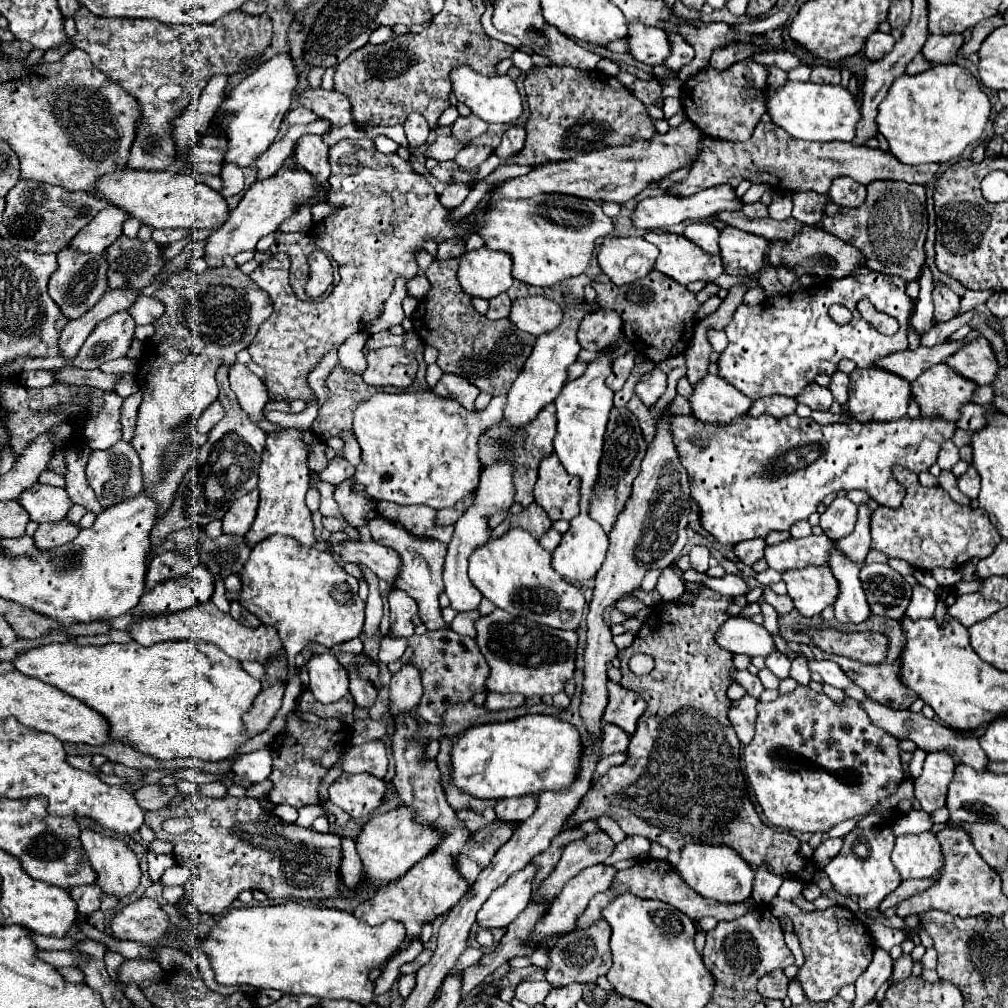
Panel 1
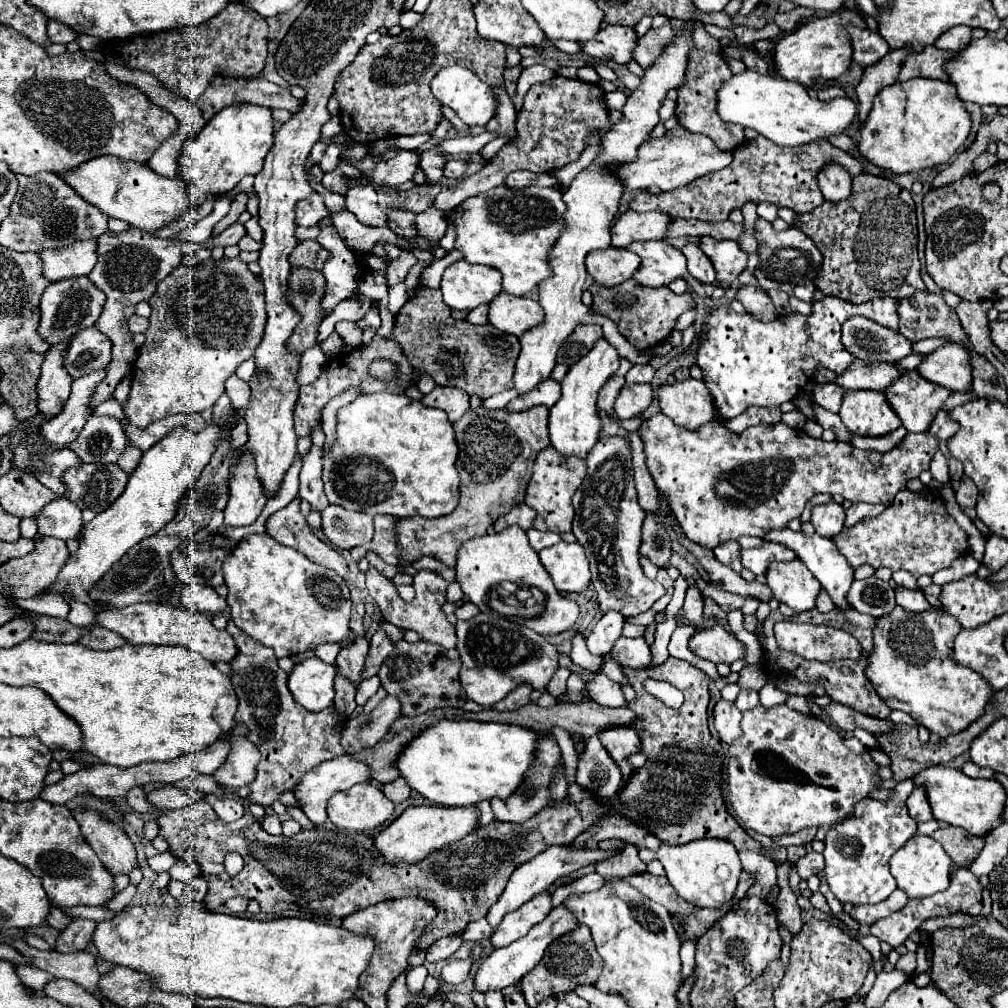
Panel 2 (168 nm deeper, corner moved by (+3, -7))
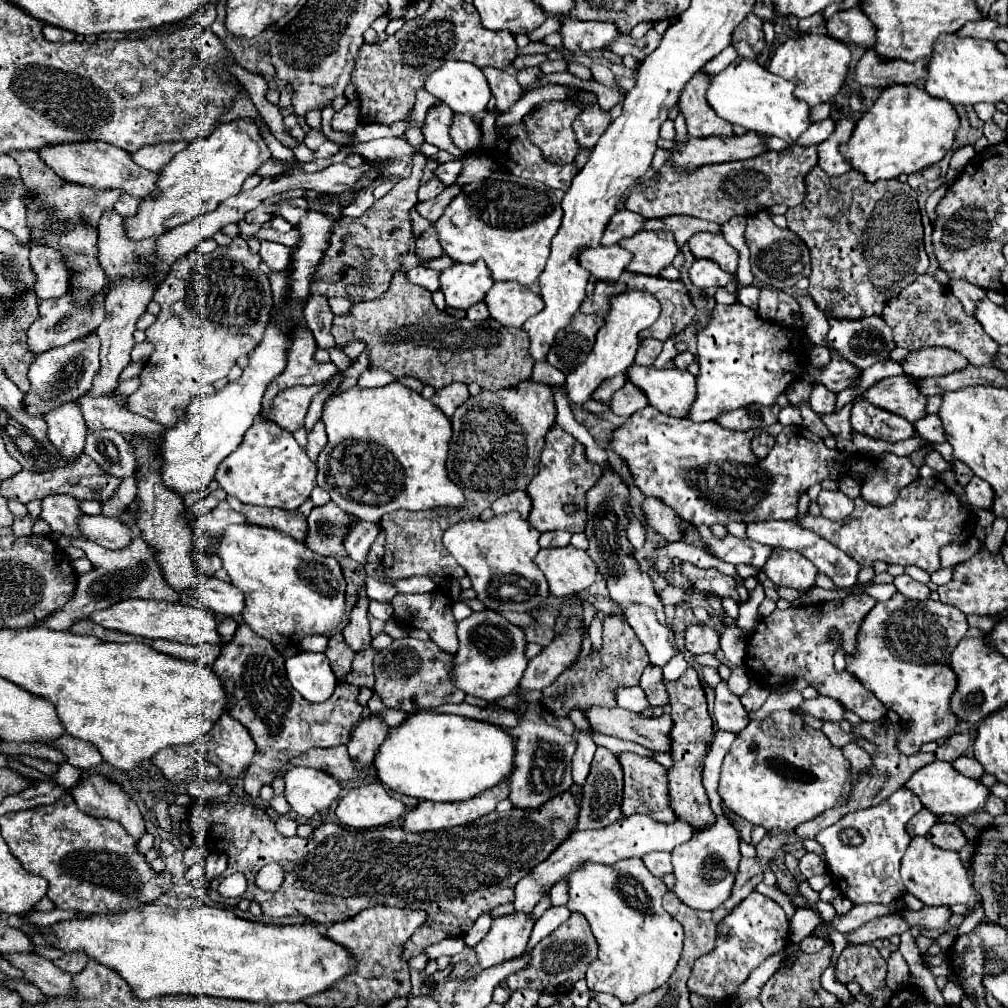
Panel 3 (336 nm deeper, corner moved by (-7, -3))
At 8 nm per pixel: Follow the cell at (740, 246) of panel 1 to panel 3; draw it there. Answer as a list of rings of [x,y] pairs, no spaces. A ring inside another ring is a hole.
[[[712,232],[692,234],[688,246],[694,258],[708,258],[716,262],[724,272],[736,274],[738,252],[724,240],[722,234],[712,234]]]

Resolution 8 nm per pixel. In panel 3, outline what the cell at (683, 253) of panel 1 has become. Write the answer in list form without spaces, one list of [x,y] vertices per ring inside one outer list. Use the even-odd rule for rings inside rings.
[[[666,230],[638,232],[630,238],[622,238],[618,246],[626,248],[632,254],[632,260],[626,266],[626,270],[634,274],[648,274],[648,276],[658,276],[662,268],[672,264],[678,252],[672,232]]]

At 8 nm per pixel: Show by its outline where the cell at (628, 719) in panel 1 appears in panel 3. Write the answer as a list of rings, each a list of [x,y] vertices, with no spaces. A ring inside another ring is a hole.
[[[624,752],[618,756],[620,766],[624,770],[624,802],[622,802],[622,814],[632,816],[632,814],[648,814],[654,820],[660,822],[674,822],[676,814],[670,806],[670,796],[668,796],[668,776],[666,768],[654,760],[640,758],[638,754]]]

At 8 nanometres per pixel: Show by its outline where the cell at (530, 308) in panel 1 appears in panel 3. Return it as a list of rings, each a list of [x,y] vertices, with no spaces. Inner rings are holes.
[[[496,282],[484,296],[490,318],[504,326],[522,328],[524,320],[544,308],[544,302],[532,290],[516,282]]]

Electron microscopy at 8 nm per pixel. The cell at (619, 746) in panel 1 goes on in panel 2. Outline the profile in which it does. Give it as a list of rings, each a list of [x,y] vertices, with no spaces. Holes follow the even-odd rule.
[[[598,736],[588,738],[586,752],[578,764],[576,782],[580,782],[584,788],[590,788],[590,792],[602,796],[604,800],[614,796],[622,784],[622,772],[618,764],[612,760],[608,750],[602,748]]]

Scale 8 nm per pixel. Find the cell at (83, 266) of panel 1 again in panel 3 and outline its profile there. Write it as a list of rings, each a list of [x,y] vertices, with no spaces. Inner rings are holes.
[[[64,294],[60,300],[44,300],[40,302],[40,316],[38,320],[26,330],[28,334],[28,350],[32,354],[42,354],[46,350],[64,346],[72,340],[84,338],[88,332],[94,332],[100,326],[100,320],[104,320],[104,296],[96,298],[96,304],[92,308],[76,308],[72,304],[72,296]]]

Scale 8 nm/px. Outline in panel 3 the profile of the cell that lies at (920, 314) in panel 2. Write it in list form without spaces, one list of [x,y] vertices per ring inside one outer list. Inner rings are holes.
[[[930,274],[916,276],[916,280],[908,284],[898,296],[890,298],[882,310],[882,318],[892,328],[894,344],[906,350],[946,346],[968,358],[970,364],[988,366],[992,366],[992,358],[998,352],[998,344],[980,328],[978,320],[974,316],[968,316],[960,300],[956,300],[956,296],[948,292],[948,286],[938,284]]]

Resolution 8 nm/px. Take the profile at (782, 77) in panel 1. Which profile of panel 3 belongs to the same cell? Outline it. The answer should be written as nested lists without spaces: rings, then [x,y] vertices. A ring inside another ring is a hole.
[[[748,14],[744,18],[744,24],[738,24],[732,32],[732,44],[730,44],[738,56],[756,60],[760,50],[764,48],[764,32],[762,32],[762,20],[756,14]]]

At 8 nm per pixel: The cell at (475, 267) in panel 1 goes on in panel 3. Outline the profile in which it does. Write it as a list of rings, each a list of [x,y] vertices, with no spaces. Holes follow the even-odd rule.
[[[482,260],[474,264],[454,264],[452,268],[446,268],[440,272],[440,290],[446,298],[448,308],[458,308],[458,310],[468,310],[472,304],[482,302],[486,292],[492,288],[494,280],[488,276],[488,268]]]

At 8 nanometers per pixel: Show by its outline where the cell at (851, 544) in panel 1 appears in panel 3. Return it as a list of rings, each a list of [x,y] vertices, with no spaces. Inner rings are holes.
[[[882,454],[876,470],[862,484],[862,498],[870,504],[884,506],[896,500],[904,484],[914,482],[920,476],[920,468],[910,458],[898,458],[894,454]]]

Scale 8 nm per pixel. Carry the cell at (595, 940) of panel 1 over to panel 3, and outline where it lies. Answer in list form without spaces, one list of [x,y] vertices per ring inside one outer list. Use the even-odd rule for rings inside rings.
[[[572,914],[564,924],[560,924],[550,936],[546,936],[540,944],[534,946],[532,958],[526,968],[514,972],[506,978],[508,990],[518,988],[532,988],[546,994],[568,994],[572,986],[586,976],[588,964],[598,956],[596,940],[592,940],[592,932],[588,922],[580,914]]]

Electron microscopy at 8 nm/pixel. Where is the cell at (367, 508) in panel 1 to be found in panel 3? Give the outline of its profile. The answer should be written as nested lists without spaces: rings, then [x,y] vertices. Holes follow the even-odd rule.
[[[356,520],[356,524],[352,524],[350,528],[350,534],[344,542],[344,548],[348,552],[348,556],[352,560],[356,560],[358,564],[366,566],[366,556],[368,556],[368,550],[374,542],[374,538],[378,536],[380,528],[378,524],[364,524],[362,520]]]

